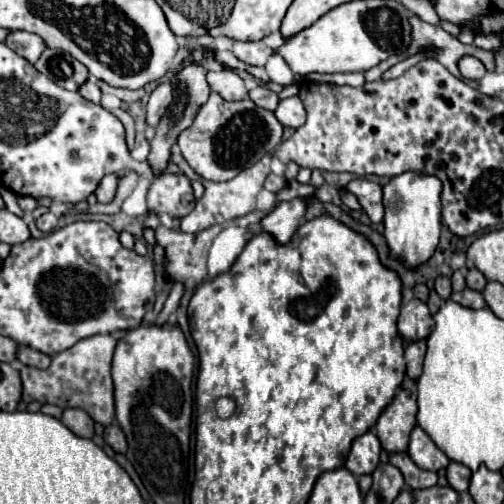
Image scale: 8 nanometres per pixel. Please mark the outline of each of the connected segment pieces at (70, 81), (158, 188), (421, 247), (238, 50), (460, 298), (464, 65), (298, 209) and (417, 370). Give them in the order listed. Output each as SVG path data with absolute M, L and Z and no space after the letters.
M46 49L36 61L36 69L68 91L78 91L80 85L86 83L90 77L88 69L80 61L56 49Z
M162 173L148 191L150 213L168 213L170 217L182 219L194 205L194 189L184 173Z
M400 173L394 175L384 185L384 237L390 247L390 253L402 259L410 269L416 269L424 261L428 261L438 247L440 237L440 211L442 211L442 181L436 175L422 173Z
M234 41L234 47L232 47L232 53L248 63L248 65L258 65L258 67L264 67L268 57L274 53L268 45L264 45L264 41L254 41L254 43L244 43L244 41Z
M464 289L460 293L452 293L452 299L456 299L460 305L472 307L472 309L484 309L486 307L486 301L484 301L482 293L474 291L474 289Z
M462 57L458 67L460 67L464 79L472 79L472 81L480 81L486 73L486 67L476 57Z
M296 197L292 201L282 201L274 207L274 211L270 211L264 219L262 219L262 229L270 235L274 235L274 239L278 243L288 243L290 237L294 235L294 231L298 229L298 225L304 221L304 213L308 209L308 199L304 197Z
M420 339L420 341L412 341L406 345L406 373L410 379L418 379L420 373L422 373L422 361L424 361L424 355L426 355L426 341Z

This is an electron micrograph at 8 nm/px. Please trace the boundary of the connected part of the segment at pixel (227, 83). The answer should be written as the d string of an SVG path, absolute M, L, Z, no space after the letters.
M220 69L220 71L208 71L206 73L208 85L212 91L216 91L222 99L236 101L248 97L248 91L244 87L244 81L234 73L232 69Z

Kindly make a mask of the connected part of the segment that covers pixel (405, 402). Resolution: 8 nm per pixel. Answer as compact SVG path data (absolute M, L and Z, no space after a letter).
M402 389L376 421L376 435L388 453L404 453L408 449L410 431L416 427L416 397Z

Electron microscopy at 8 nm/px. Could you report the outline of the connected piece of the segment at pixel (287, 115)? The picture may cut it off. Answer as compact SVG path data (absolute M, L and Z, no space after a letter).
M296 95L296 97L288 97L288 99L282 99L280 105L276 107L276 117L280 119L280 123L284 127L300 127L306 119L306 109L304 109L304 103L302 99Z

